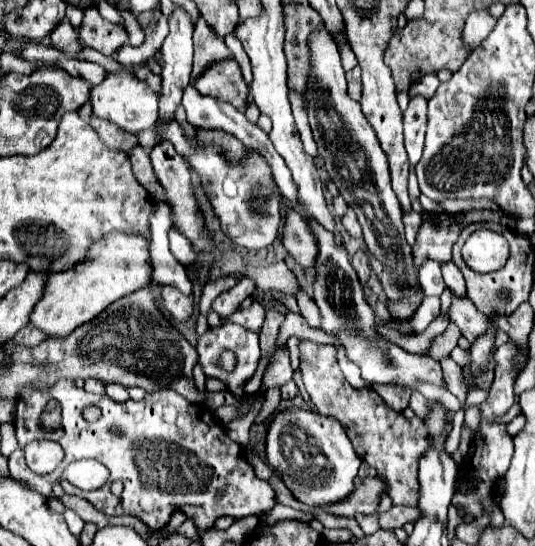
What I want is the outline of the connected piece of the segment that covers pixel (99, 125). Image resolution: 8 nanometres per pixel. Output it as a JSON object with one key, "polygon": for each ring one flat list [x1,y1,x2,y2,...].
{"polygon":[[85,104,79,114,81,114,85,120,91,122,91,126,97,130,99,138,101,138,109,148,121,150,121,152,129,152,129,150,137,144,137,140,135,140,133,136,129,136,129,132,121,130,119,126,115,126,115,124,111,124,111,122,105,122,105,120,101,120,101,118,95,118,93,112,91,112,91,114,89,114,89,112,91,112,91,110,87,110,87,104]]}

